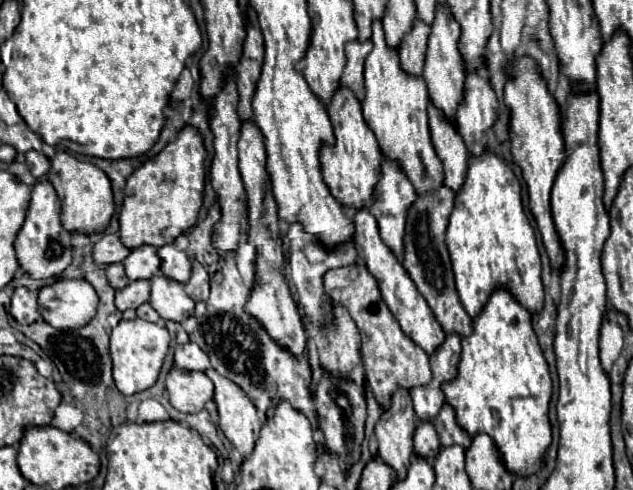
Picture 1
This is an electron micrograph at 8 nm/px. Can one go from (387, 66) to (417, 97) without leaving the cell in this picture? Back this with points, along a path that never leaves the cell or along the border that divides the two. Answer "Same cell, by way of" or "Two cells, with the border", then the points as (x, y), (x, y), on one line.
Same cell, by way of (398, 87)

